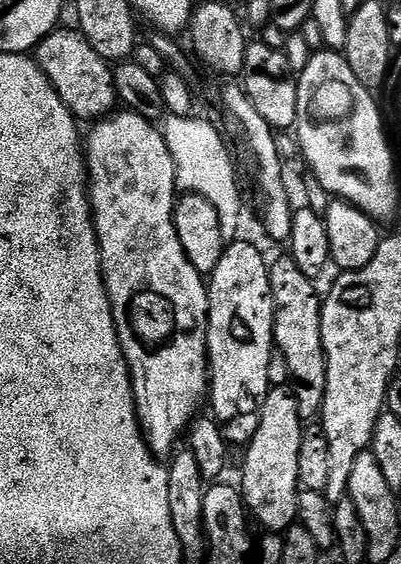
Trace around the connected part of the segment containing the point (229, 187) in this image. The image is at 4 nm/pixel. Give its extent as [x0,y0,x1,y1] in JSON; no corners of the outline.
[161,114,239,218]

